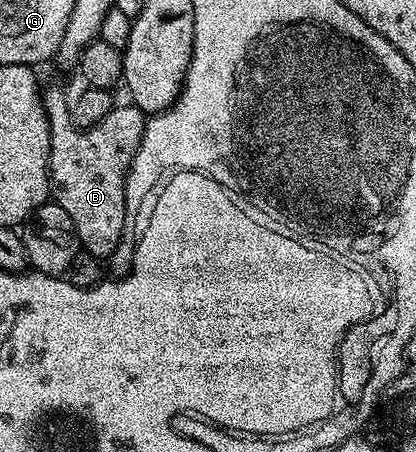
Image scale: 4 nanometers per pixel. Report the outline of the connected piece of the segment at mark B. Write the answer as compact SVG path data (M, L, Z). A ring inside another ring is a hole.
M58 87L45 88L42 91L42 107L46 111L48 117L48 125L50 126L50 193L53 202L60 205L60 209L64 209L64 213L68 213L68 217L72 217L72 225L74 231L78 235L78 242L81 250L88 252L90 255L94 255L100 260L109 260L110 256L114 254L115 249L118 248L118 242L122 239L122 232L127 230L128 216L126 213L126 175L130 172L130 166L132 161L136 157L136 149L140 149L140 141L144 137L144 129L146 128L147 116L139 109L139 107L133 105L116 105L107 115L101 119L99 123L94 123L91 127L79 128L72 121L70 116L70 103L68 102L68 95L61 91Z

